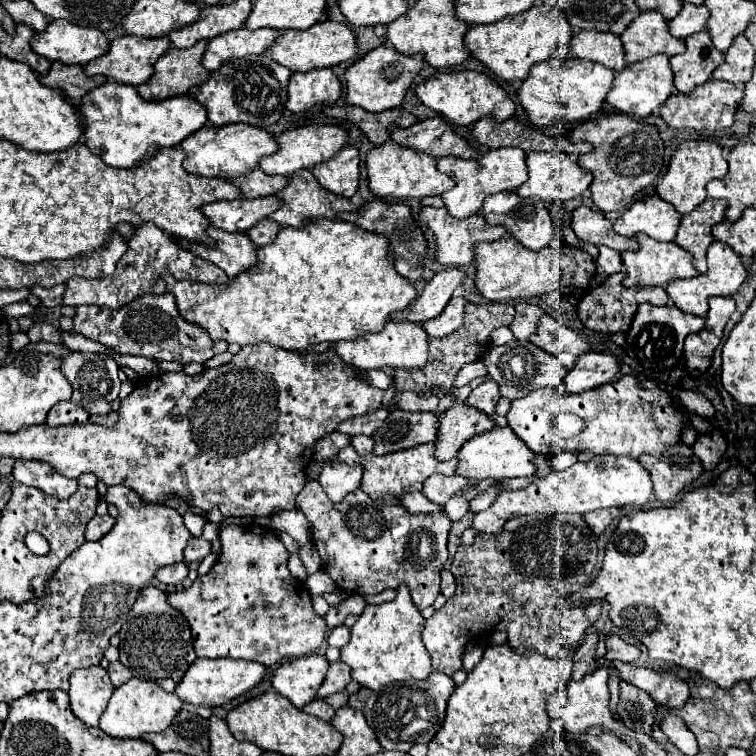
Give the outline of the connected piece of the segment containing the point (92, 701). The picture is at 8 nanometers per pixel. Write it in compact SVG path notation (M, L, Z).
M100 665L76 669L68 681L70 681L68 697L72 713L86 725L98 727L98 719L106 709L108 699L112 697L114 691L114 685L106 675L106 669Z

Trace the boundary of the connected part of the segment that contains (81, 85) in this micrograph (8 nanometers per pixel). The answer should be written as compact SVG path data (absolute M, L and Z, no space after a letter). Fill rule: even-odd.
M52 63L50 71L46 75L40 75L38 79L46 87L62 91L72 105L78 105L86 93L90 93L94 87L106 81L106 77L102 75L88 77L80 65L64 65L64 63Z

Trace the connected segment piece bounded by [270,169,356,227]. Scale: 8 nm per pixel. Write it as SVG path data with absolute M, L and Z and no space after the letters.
M308 169L292 173L288 177L288 185L282 191L278 191L276 197L282 201L282 207L274 215L270 215L270 219L274 219L280 227L302 227L304 219L318 219L318 217L334 219L342 211L356 211L356 205L352 205L346 197L338 197L326 191Z

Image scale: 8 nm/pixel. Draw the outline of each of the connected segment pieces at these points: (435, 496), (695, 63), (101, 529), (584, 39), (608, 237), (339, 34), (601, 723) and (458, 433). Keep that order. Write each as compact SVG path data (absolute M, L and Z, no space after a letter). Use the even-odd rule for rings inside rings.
M432 475L430 479L426 479L426 487L422 489L422 493L430 501L434 501L438 505L444 505L454 493L464 491L468 485L470 485L470 479L466 479L462 475L450 475L450 477Z
M708 31L694 33L684 39L686 51L682 55L670 57L674 71L674 87L678 93L692 91L694 87L706 83L712 71L722 63L724 55L710 43Z
M96 515L96 517L88 523L86 541L98 541L98 539L102 539L102 537L114 527L114 523L116 523L116 519L110 517L110 515L104 515L104 517Z
M578 31L570 41L570 55L600 63L616 73L626 67L620 37L602 31Z
M578 207L572 211L572 227L582 241L594 245L608 245L616 251L628 251L630 239L620 237L612 231L612 223L606 217L590 207Z
M322 21L314 23L306 31L294 31L288 29L284 31L270 47L270 57L282 65L288 67L290 71L312 71L312 69L322 69L322 67L334 67L340 63L346 63L356 57L356 35L354 31L344 25L344 23L334 23L334 21Z
M596 667L592 675L582 677L580 681L570 681L564 689L556 691L548 699L548 713L552 719L562 719L566 725L566 731L582 733L592 727L602 727L604 731L612 731L614 735L622 737L628 733L628 729L616 721L608 709L610 693L608 693L608 667Z
M452 405L438 417L438 439L436 439L436 453L438 461L454 459L472 435L490 431L494 425L492 417L482 415L478 409L470 405Z

